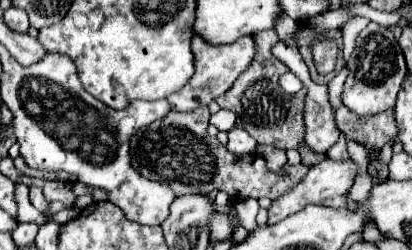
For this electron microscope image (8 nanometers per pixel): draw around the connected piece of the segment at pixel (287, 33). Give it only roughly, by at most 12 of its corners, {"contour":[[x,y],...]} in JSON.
{"contour":[[282,16],[278,36],[284,44],[298,48],[294,34],[298,24],[290,16]]}

